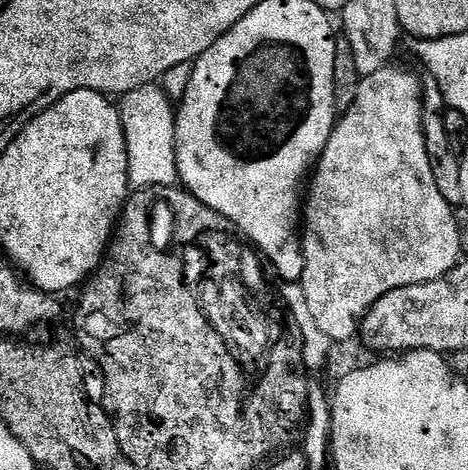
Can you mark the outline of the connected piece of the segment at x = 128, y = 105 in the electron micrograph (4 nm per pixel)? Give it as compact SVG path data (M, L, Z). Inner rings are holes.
M156 83L138 87L123 94L118 103L128 151L129 181L133 190L147 189L148 186L175 186L179 182L175 149L176 111L159 87Z

